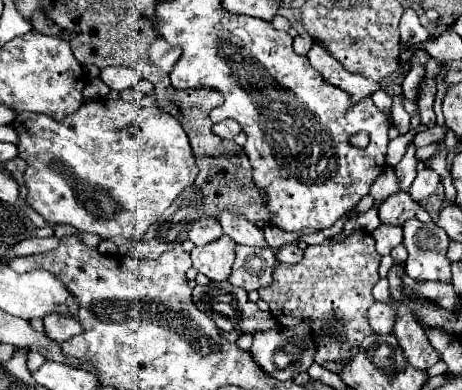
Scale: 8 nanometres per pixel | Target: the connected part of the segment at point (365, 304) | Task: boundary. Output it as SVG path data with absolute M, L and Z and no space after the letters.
M362 230L338 244L326 240L324 244L308 246L302 262L278 264L272 286L262 288L260 298L268 302L280 326L290 328L296 326L296 322L310 324L310 334L314 334L316 344L314 362L340 374L342 366L358 354L362 340L374 334L368 324L368 308L376 302L372 288L380 280L380 258L382 256L374 248L374 238Z

